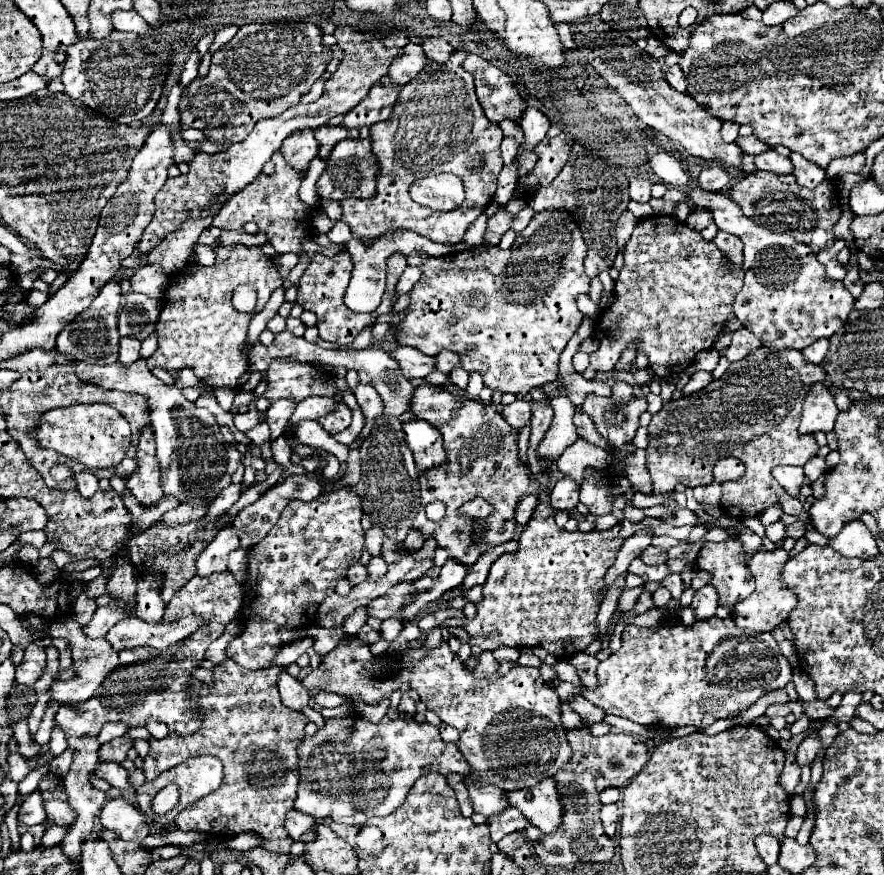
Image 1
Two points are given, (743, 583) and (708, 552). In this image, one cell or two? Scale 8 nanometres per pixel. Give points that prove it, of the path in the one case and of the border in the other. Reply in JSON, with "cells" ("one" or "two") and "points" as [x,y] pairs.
{"cells":"one","points":[[733,564]]}

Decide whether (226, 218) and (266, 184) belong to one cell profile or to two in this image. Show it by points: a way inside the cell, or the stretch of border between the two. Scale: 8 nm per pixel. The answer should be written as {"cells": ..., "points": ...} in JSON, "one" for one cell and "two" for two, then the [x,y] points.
{"cells":"one","points":[[233,202]]}

